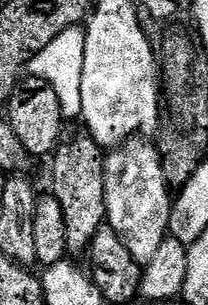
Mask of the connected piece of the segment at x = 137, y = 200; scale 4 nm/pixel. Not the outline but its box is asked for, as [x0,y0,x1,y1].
[105,139,171,263]

